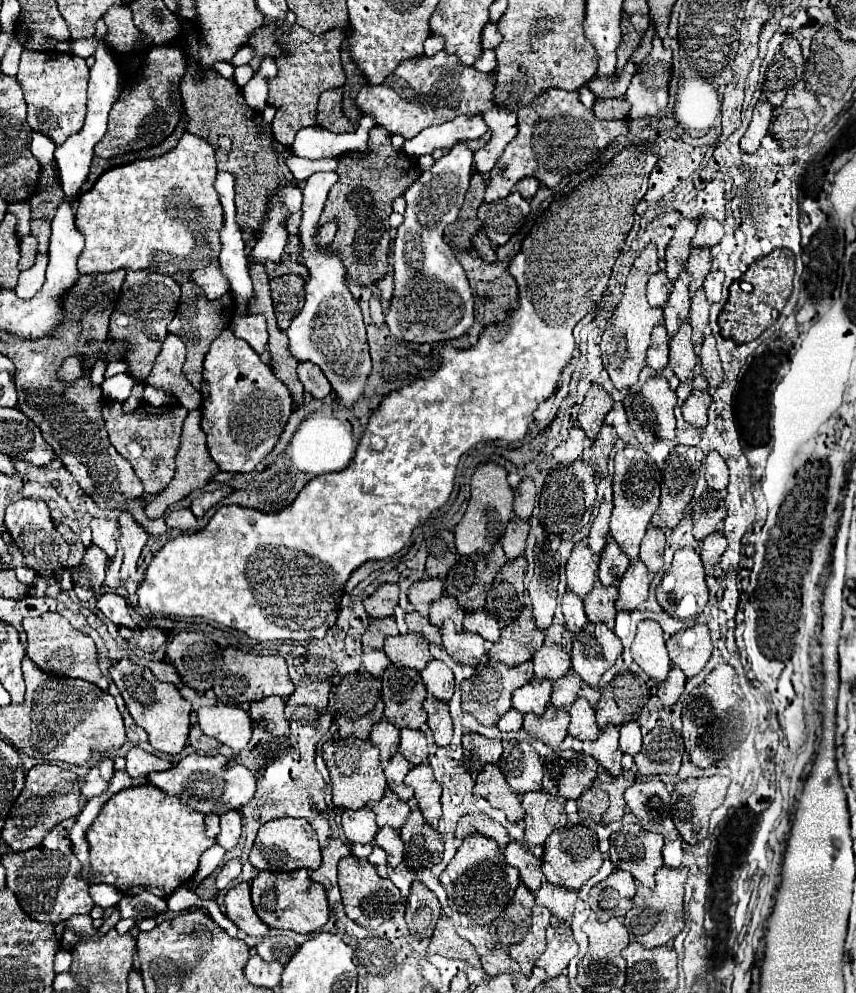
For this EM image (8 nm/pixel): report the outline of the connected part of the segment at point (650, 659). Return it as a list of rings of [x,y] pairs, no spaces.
[[[639,622],[637,636],[631,644],[631,656],[655,682],[663,682],[667,678],[667,672],[671,670],[671,660],[667,656],[663,632],[657,622]]]

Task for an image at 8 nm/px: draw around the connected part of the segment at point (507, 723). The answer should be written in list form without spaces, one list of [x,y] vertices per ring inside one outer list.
[[[509,710],[509,714],[505,714],[497,726],[499,730],[505,734],[505,732],[519,732],[521,730],[521,722],[523,722],[523,716],[517,714],[517,710]]]

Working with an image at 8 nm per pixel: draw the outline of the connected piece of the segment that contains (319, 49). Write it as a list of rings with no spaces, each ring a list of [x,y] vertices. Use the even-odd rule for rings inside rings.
[[[265,22],[253,38],[249,38],[249,44],[255,46],[255,58],[249,62],[251,68],[257,68],[257,58],[263,58],[265,54],[273,56],[279,66],[279,76],[273,78],[269,86],[269,104],[277,108],[275,120],[273,120],[273,134],[275,140],[281,144],[291,146],[297,130],[315,126],[315,110],[317,110],[317,98],[331,88],[339,88],[345,84],[345,74],[339,58],[339,48],[345,38],[345,32],[341,28],[327,30],[325,34],[311,34],[309,30],[293,24],[289,26],[283,22]]]

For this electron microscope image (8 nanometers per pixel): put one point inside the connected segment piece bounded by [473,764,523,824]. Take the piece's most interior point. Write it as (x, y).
(490, 784)

